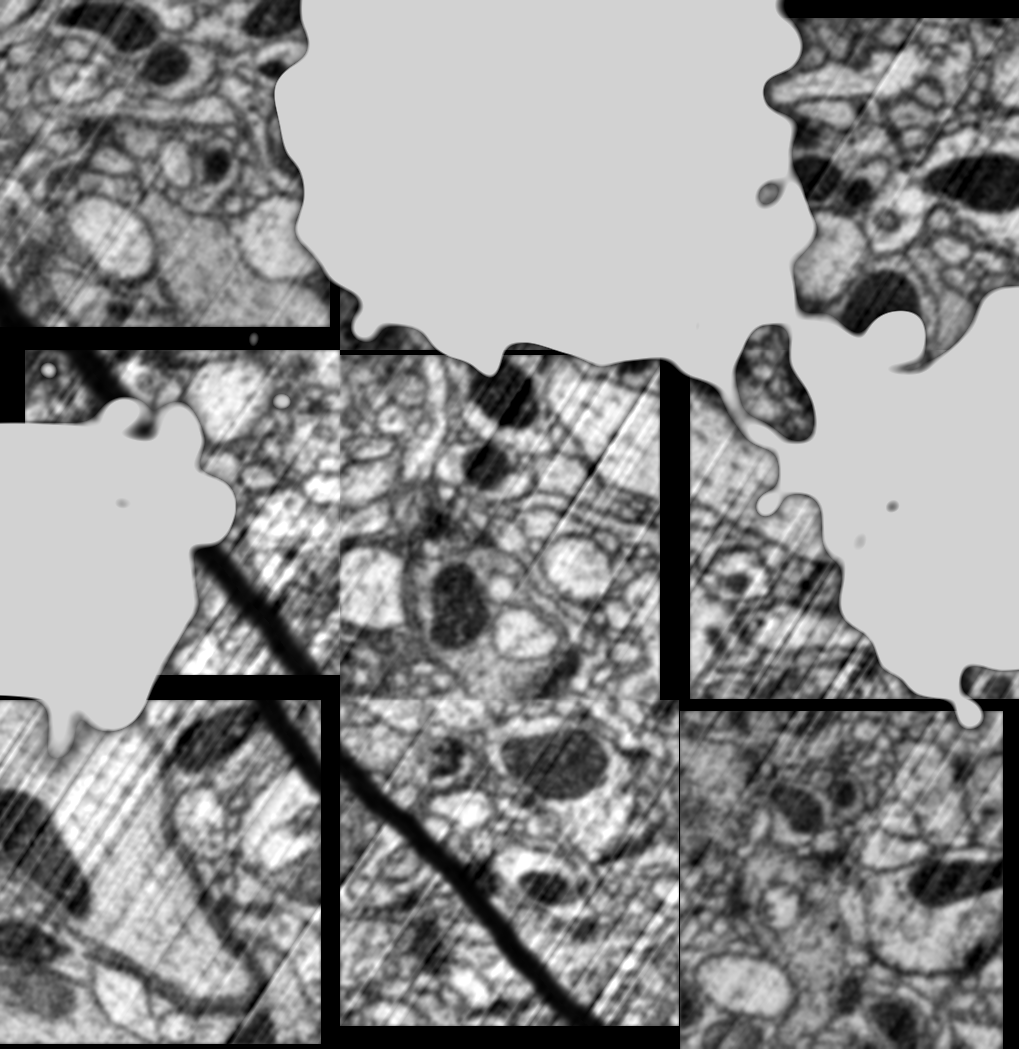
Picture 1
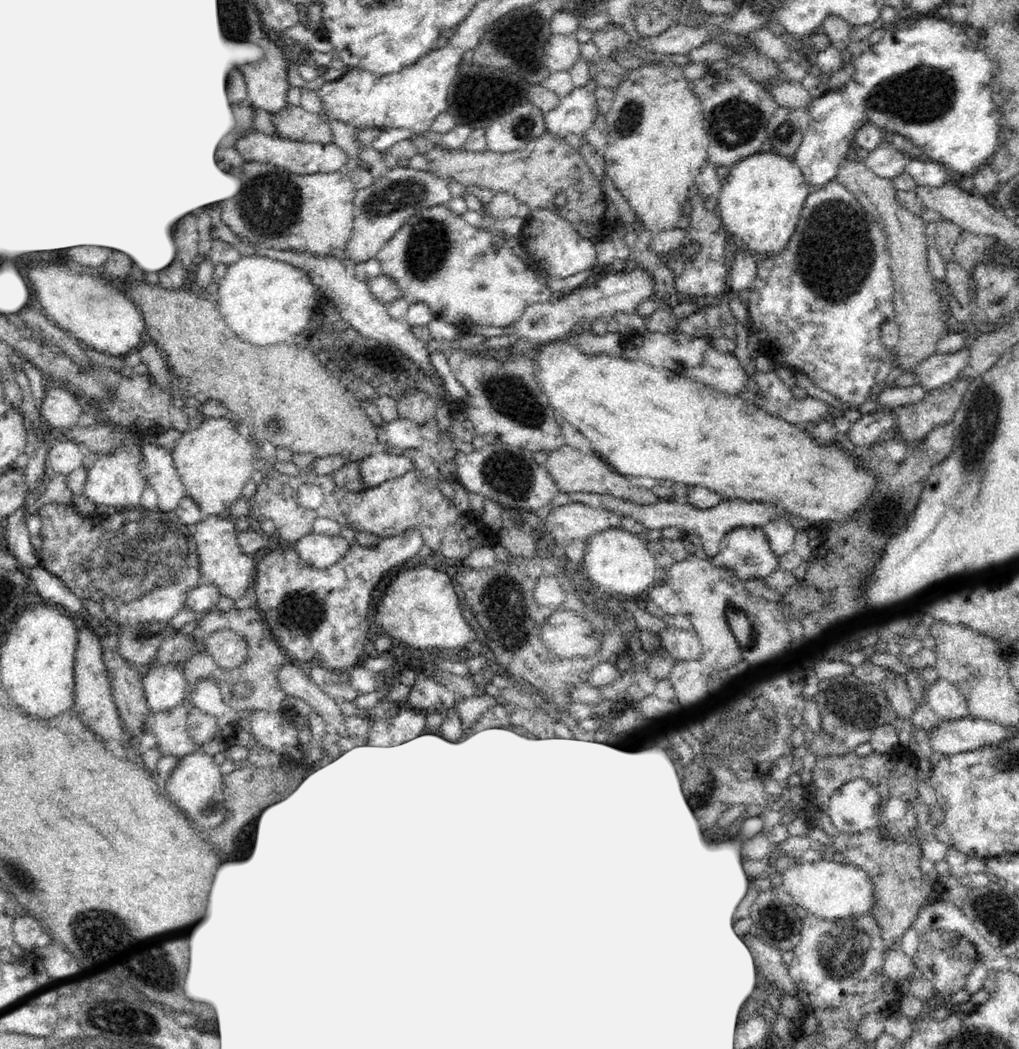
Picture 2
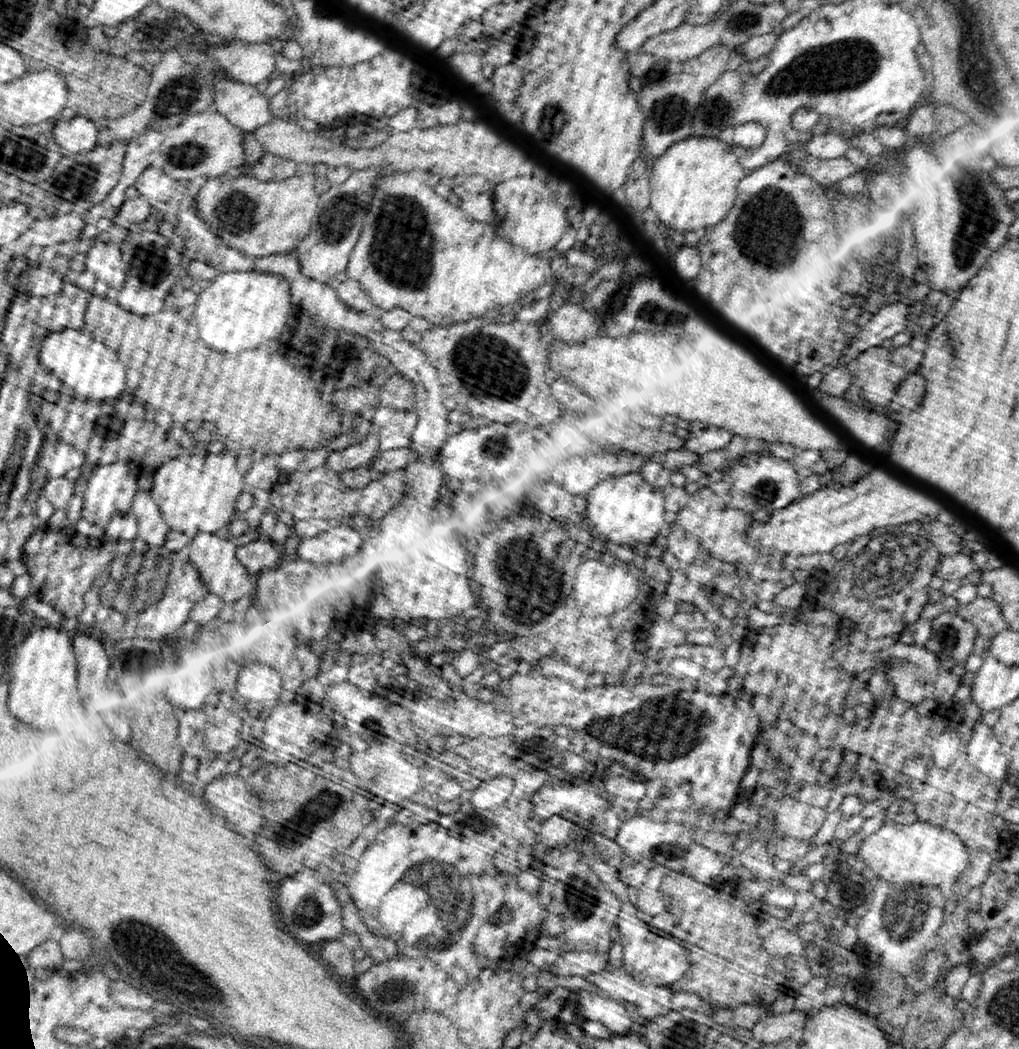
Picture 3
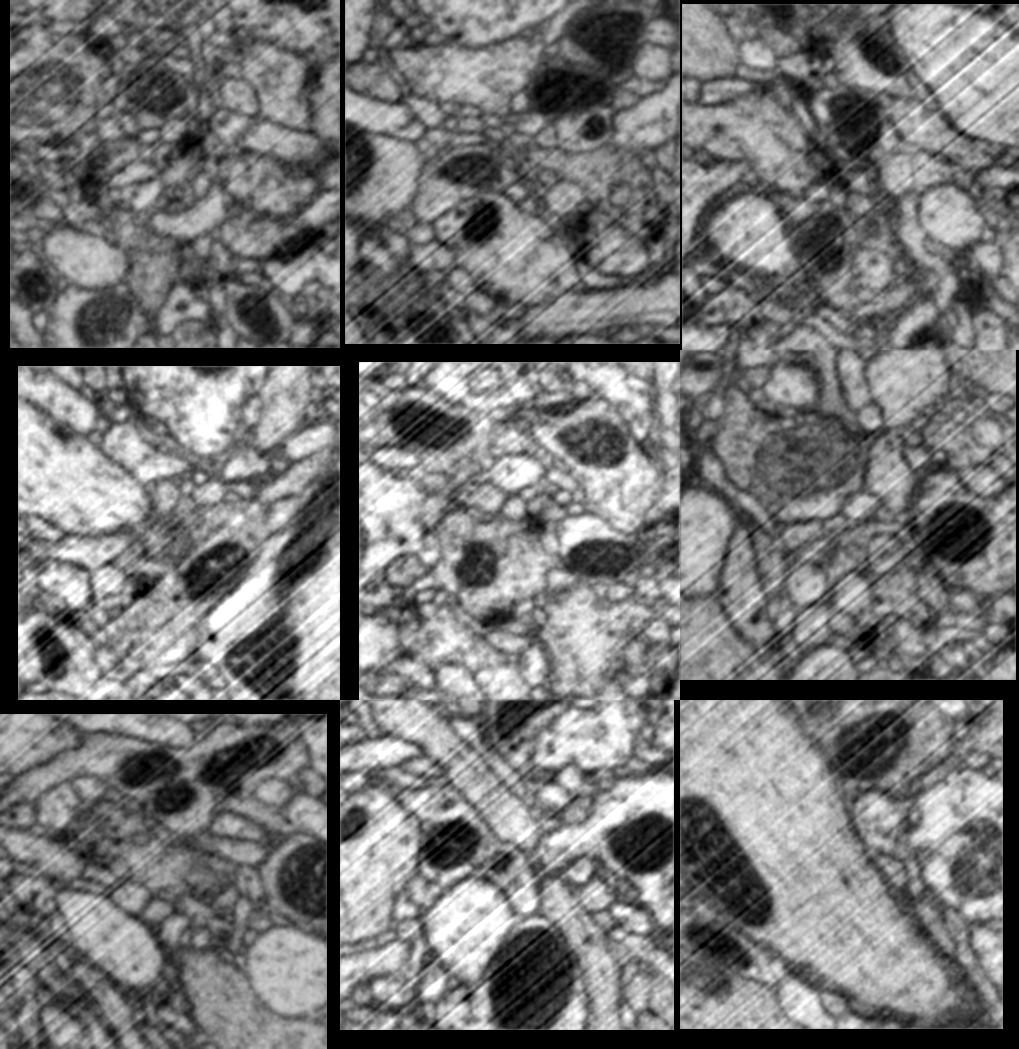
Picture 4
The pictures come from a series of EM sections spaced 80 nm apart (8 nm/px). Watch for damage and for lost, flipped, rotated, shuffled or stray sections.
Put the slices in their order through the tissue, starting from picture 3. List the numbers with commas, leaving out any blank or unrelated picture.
3, 1, 2, 4

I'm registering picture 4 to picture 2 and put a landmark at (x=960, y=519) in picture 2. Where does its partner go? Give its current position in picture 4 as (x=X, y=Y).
(x=286, y=588)

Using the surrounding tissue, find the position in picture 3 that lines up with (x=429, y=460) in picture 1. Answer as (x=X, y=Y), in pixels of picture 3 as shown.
(x=439, y=461)

